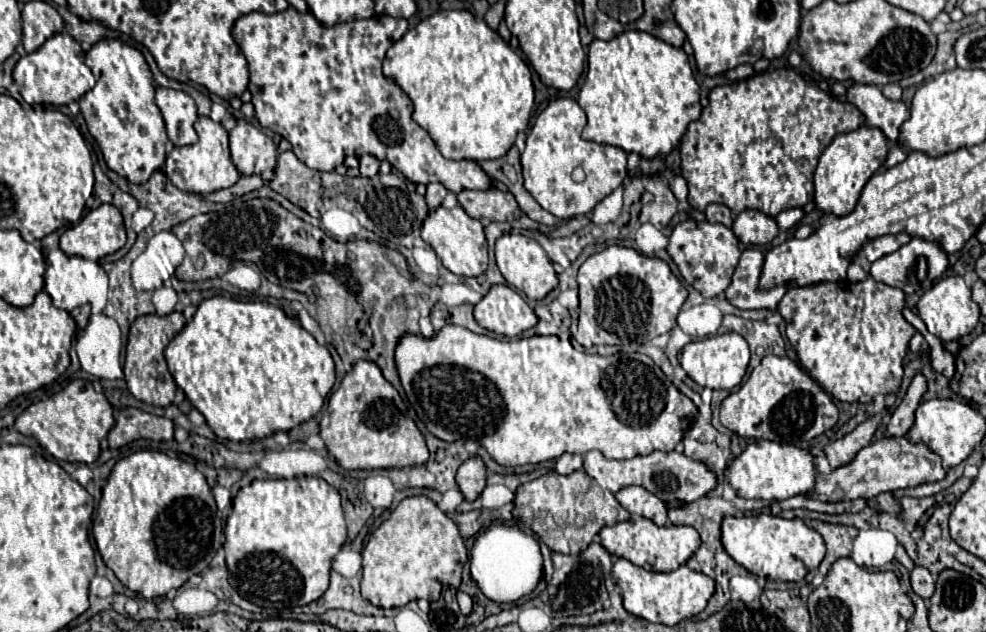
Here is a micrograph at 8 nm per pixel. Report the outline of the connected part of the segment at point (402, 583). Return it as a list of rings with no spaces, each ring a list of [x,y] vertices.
[[[411,496],[369,536],[362,551],[361,596],[379,608],[405,606],[411,600],[437,600],[443,586],[461,584],[467,550],[455,522],[427,496]]]

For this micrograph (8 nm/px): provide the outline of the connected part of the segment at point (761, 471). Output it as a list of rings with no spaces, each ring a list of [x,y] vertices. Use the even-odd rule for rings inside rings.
[[[759,440],[749,444],[737,458],[727,464],[727,480],[731,488],[741,498],[761,498],[761,500],[785,500],[797,494],[805,494],[815,484],[815,464],[807,450],[795,448],[791,444],[777,444],[771,440]]]

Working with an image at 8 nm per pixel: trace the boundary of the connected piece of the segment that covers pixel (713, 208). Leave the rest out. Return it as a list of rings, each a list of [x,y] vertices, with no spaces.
[[[709,204],[707,210],[705,210],[705,216],[707,216],[709,222],[719,222],[719,224],[723,224],[727,228],[733,224],[729,208],[723,206],[723,204]]]

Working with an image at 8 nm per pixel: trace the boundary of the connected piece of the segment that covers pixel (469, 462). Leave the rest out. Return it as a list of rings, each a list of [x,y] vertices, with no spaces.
[[[471,456],[467,458],[457,474],[455,474],[455,480],[457,480],[457,486],[463,494],[463,498],[467,502],[473,502],[485,488],[485,480],[487,480],[487,472],[485,472],[485,464],[479,456]]]

